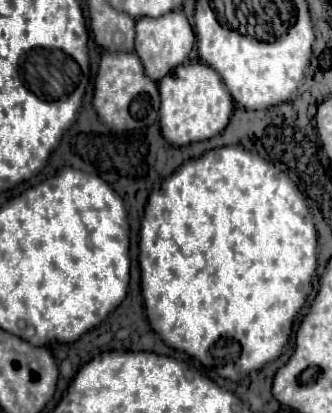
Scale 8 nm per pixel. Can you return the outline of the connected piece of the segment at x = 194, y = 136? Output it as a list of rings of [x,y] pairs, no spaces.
[[[189,62],[177,66],[171,74],[159,80],[159,94],[161,134],[173,146],[185,146],[221,134],[233,112],[233,98],[229,90],[225,88],[219,74],[203,62]]]

